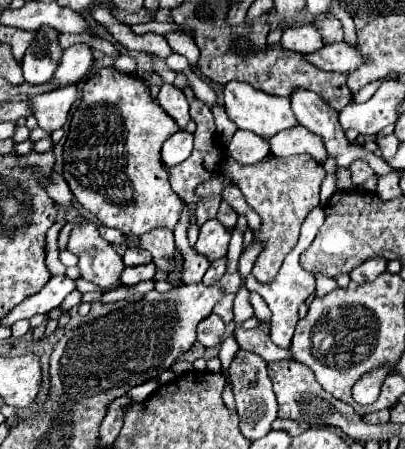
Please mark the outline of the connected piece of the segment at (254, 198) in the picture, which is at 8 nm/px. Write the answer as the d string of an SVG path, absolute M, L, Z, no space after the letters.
M268 156L262 162L250 166L242 166L236 160L226 158L222 172L242 190L248 206L262 218L262 230L256 234L256 238L264 240L266 248L260 252L252 274L260 282L274 280L284 256L296 246L304 218L312 208L320 204L320 184L326 172L320 164L316 164L312 156Z

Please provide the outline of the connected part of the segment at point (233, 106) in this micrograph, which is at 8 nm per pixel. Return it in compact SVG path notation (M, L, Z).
M230 82L228 86L224 86L224 106L226 106L226 114L232 122L238 124L238 128L242 130L250 130L254 134L258 134L260 138L268 140L274 134L286 130L286 128L294 128L298 126L298 120L290 108L290 100L288 98L278 98L278 96L270 96L266 92L260 92L256 88L252 88L250 84L244 82Z

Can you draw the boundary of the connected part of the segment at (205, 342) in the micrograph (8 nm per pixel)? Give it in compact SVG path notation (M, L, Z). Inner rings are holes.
M212 314L212 316L204 318L204 320L198 324L198 328L196 328L198 342L200 342L202 346L206 346L206 348L220 344L220 342L224 340L224 328L226 328L226 326L224 326L224 322L222 322L220 316Z

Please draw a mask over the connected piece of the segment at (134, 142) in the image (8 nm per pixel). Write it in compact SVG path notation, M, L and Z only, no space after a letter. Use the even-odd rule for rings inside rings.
M112 66L96 68L86 76L82 100L72 114L68 136L64 142L64 178L72 194L82 204L82 208L98 218L98 222L110 228L118 228L122 234L144 234L162 226L174 230L184 208L180 196L172 192L168 170L164 168L164 164L160 164L158 156L164 140L176 134L180 128L160 108L160 104L152 100L154 98L150 96L148 86L136 76L120 72Z

